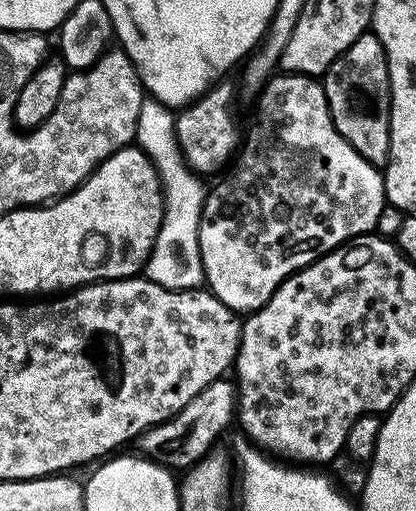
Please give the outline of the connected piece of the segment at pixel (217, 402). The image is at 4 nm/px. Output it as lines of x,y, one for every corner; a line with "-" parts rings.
228,378
216,379
207,389
203,389
183,409
172,415
165,423
156,423
142,431
136,440
136,450
146,459
152,459
170,469
188,469
210,450
213,437
224,433
225,426
235,419
235,387

